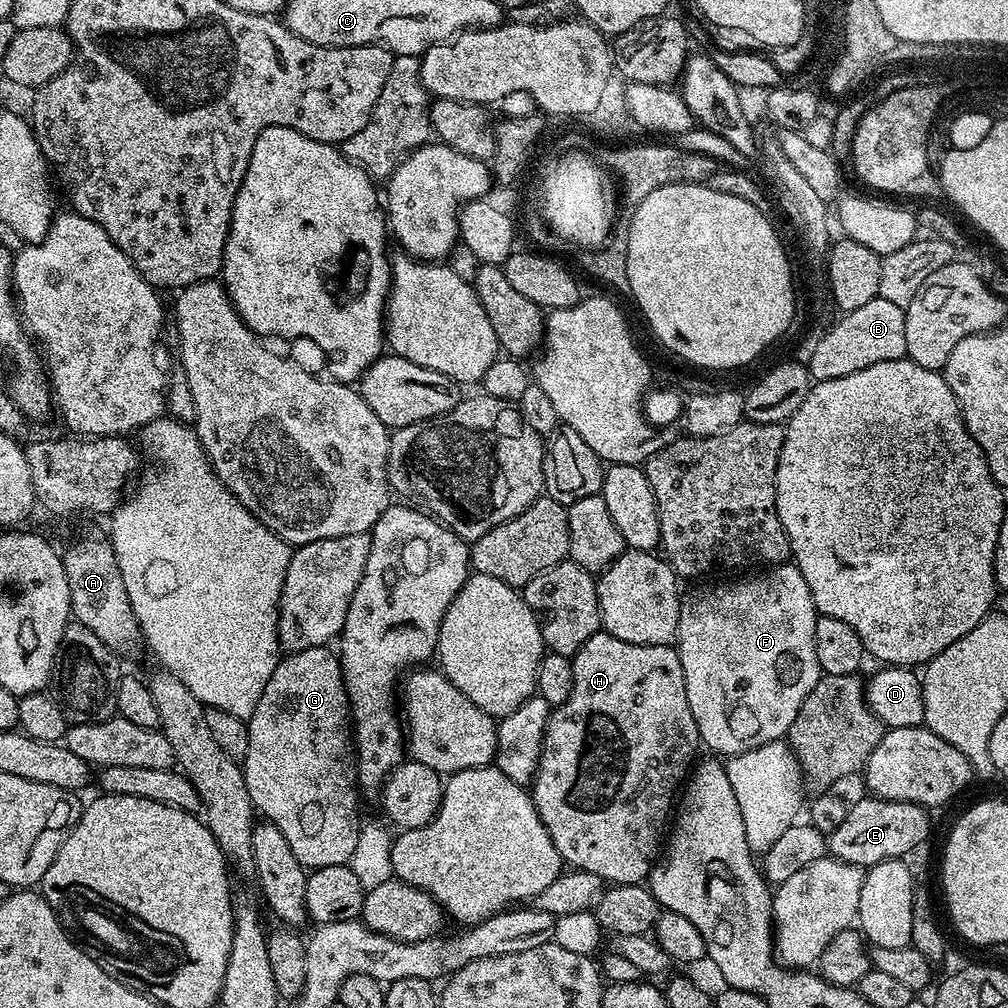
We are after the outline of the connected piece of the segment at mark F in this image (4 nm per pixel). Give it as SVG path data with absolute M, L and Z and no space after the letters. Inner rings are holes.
M795 563L777 564L775 568L760 570L749 576L752 576L749 580L720 584L717 588L706 589L705 592L692 592L689 596L687 593L680 601L680 621L676 634L682 670L686 678L686 698L690 702L690 710L694 714L694 722L698 726L703 747L721 752L716 754L724 758L740 756L743 752L783 741L790 726L796 721L802 702L812 693L822 675L818 666L818 654L814 654L814 626L818 613L814 606L814 598L810 598L810 586L806 586L806 578L802 578Z

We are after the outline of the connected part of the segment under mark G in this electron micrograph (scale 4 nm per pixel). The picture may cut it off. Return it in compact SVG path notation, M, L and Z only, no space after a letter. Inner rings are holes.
M328 646L287 653L276 663L266 690L262 690L262 698L258 698L258 706L254 706L254 714L246 723L250 750L246 750L242 767L252 808L259 815L261 812L267 823L282 830L286 842L290 842L290 850L294 850L294 858L305 869L347 864L358 843L362 817L350 705L339 655Z

